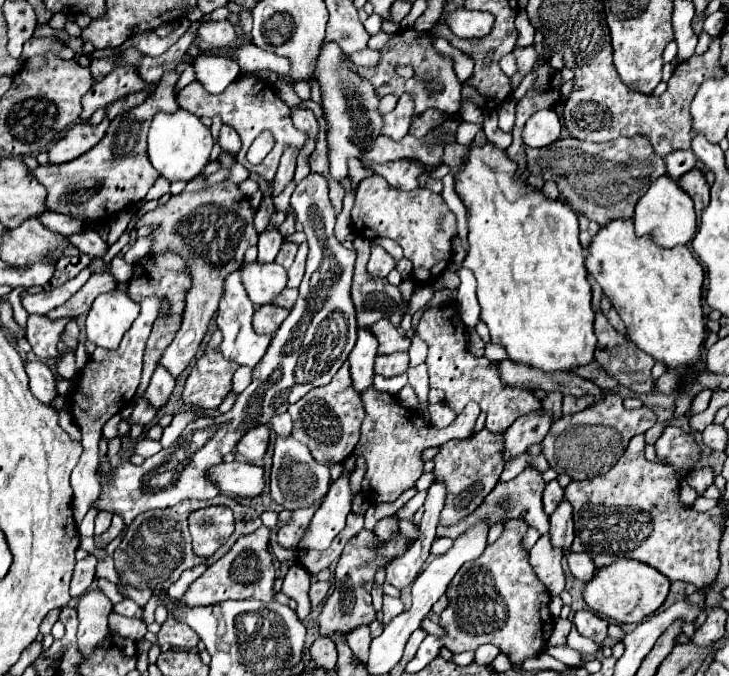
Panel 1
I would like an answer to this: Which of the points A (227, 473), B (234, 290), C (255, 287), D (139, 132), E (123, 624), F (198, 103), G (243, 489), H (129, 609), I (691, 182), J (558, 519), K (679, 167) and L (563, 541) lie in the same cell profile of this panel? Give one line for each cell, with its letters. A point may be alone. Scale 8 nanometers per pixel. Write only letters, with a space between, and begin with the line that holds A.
A G
B
C
D
E
F
H
I
J L
K

